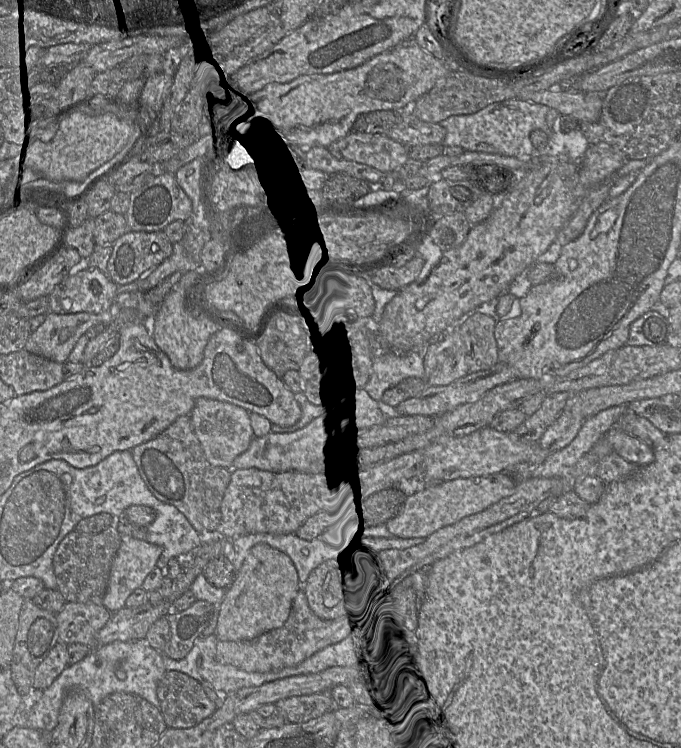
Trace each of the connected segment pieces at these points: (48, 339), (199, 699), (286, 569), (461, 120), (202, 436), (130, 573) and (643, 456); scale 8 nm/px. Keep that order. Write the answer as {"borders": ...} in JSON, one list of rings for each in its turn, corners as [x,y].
{"borders":[[[[114,309],[101,313],[79,312],[74,314],[50,313],[43,324],[31,333],[25,349],[35,355],[62,363],[87,330],[96,325],[109,326],[114,320]]],[[[166,670],[158,683],[157,696],[165,723],[172,728],[194,727],[218,708],[198,680],[176,670]]],[[[264,543],[253,546],[237,571],[234,582],[226,590],[221,603],[215,631],[218,640],[250,641],[270,630],[280,628],[291,613],[293,601],[300,587],[297,569],[288,555]]],[[[508,99],[492,103],[472,114],[453,115],[439,123],[446,129],[442,144],[460,146],[465,151],[500,154],[527,160],[534,153],[534,145],[530,138],[532,131],[542,130],[548,137],[552,134],[546,119],[549,109],[550,107],[544,104]]],[[[208,398],[196,400],[190,417],[208,465],[231,469],[235,458],[248,449],[254,438],[249,414],[244,408],[228,402]]],[[[133,536],[122,537],[113,560],[103,605],[112,613],[126,605],[129,595],[143,585],[146,576],[157,566],[161,547]]],[[[613,427],[605,438],[614,452],[638,467],[644,467],[654,461],[654,452],[649,445],[619,428]]]]}

